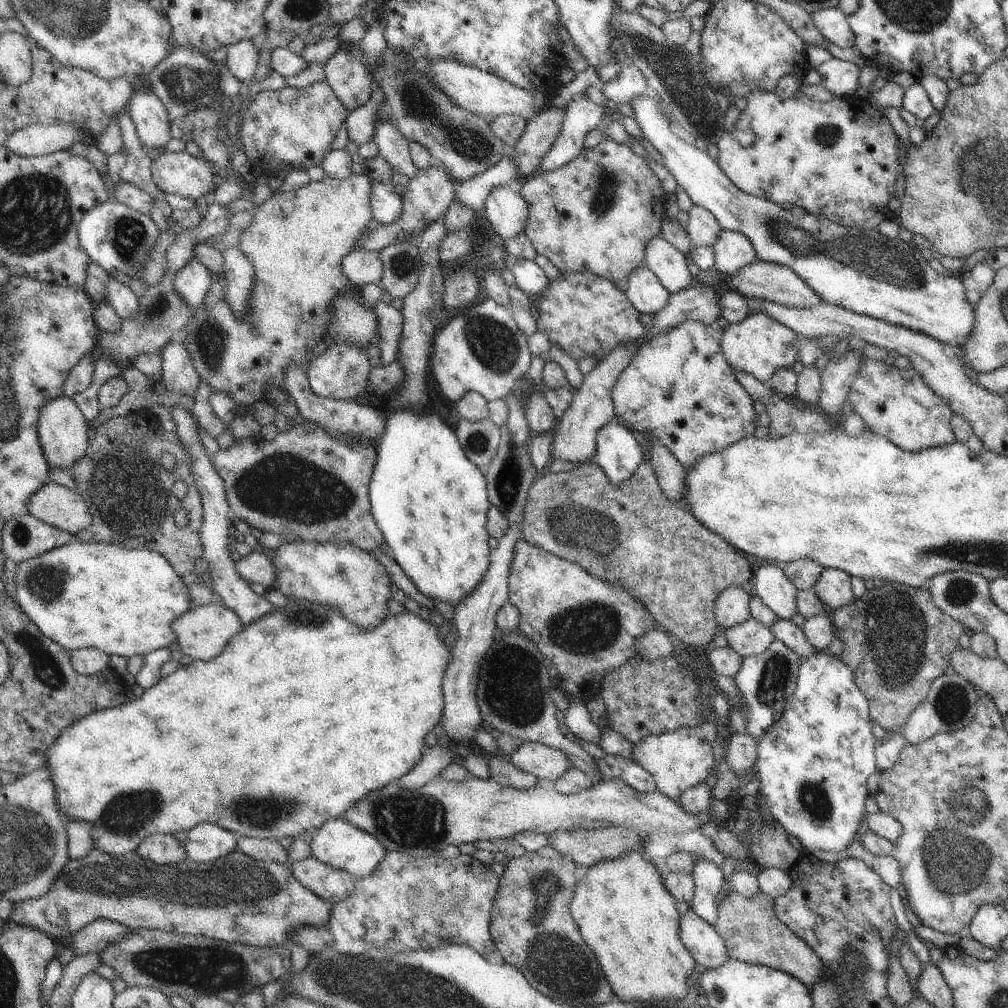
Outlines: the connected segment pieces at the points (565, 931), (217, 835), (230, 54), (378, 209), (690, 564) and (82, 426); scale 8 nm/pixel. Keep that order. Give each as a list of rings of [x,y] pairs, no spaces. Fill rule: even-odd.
[[[524,851],[519,857],[505,862],[503,875],[499,877],[499,887],[494,895],[491,910],[490,934],[497,950],[505,962],[516,966],[530,986],[544,994],[546,998],[554,998],[558,1004],[568,1006],[596,1006],[604,1002],[612,1002],[616,994],[610,988],[604,972],[592,950],[582,940],[576,922],[570,914],[570,903],[575,893],[578,876],[578,864],[564,857],[545,858],[535,851]]]
[[[200,824],[187,832],[183,843],[187,858],[197,863],[207,863],[226,857],[237,850],[237,833],[228,832],[214,824]]]
[[[240,41],[227,47],[226,66],[228,70],[246,85],[254,79],[254,72],[258,66],[259,50],[250,41]]]
[[[382,180],[372,181],[370,200],[371,213],[380,225],[390,224],[400,219],[404,208],[404,198],[396,193],[394,186]]]
[[[593,461],[580,465],[571,471],[552,473],[546,470],[544,473],[537,475],[536,481],[529,488],[523,511],[522,538],[526,539],[528,544],[540,547],[547,553],[556,555],[565,561],[580,565],[588,574],[599,578],[605,583],[610,583],[620,589],[626,589],[652,615],[658,627],[686,646],[706,646],[706,644],[713,640],[716,633],[719,634],[721,631],[715,615],[715,600],[718,598],[718,595],[728,587],[742,586],[748,580],[753,579],[753,573],[743,553],[736,550],[729,541],[725,541],[721,536],[714,534],[709,528],[700,524],[693,514],[682,509],[676,503],[669,501],[664,496],[652,465],[648,461],[644,461],[639,466],[639,469],[629,481],[619,485],[613,485],[604,474],[604,471]]]
[[[64,395],[47,403],[41,410],[39,418],[39,441],[48,463],[49,472],[52,470],[70,470],[87,455],[89,426],[74,399]]]

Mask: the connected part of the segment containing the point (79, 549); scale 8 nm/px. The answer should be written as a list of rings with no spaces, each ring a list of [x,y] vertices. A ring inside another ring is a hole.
[[[76,536],[65,545],[53,548],[40,556],[17,565],[17,603],[40,632],[63,646],[78,650],[96,647],[112,656],[146,656],[158,649],[168,647],[176,640],[171,624],[189,608],[188,587],[172,565],[157,552],[139,548],[125,549],[108,543],[81,543]]]

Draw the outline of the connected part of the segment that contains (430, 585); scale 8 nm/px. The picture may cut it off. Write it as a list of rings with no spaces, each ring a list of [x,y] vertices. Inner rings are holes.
[[[392,408],[377,450],[369,499],[372,516],[390,546],[393,559],[424,595],[456,608],[484,580],[490,566],[487,514],[492,506],[487,495],[484,470],[472,464],[461,449],[455,431],[436,415],[420,417]]]

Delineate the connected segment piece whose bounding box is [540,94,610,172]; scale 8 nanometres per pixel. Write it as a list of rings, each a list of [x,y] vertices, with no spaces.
[[[586,94],[575,96],[567,105],[561,122],[560,130],[552,148],[546,157],[542,159],[540,171],[548,172],[556,170],[565,164],[568,164],[573,158],[576,158],[584,149],[586,135],[593,129],[600,127],[600,118],[604,113],[610,112],[602,104],[596,104],[589,99]]]

